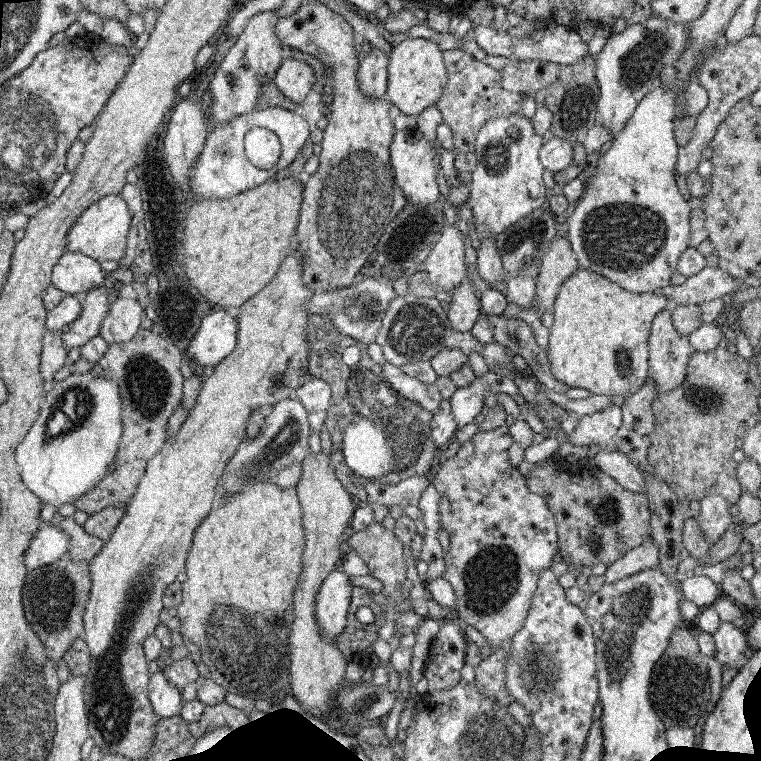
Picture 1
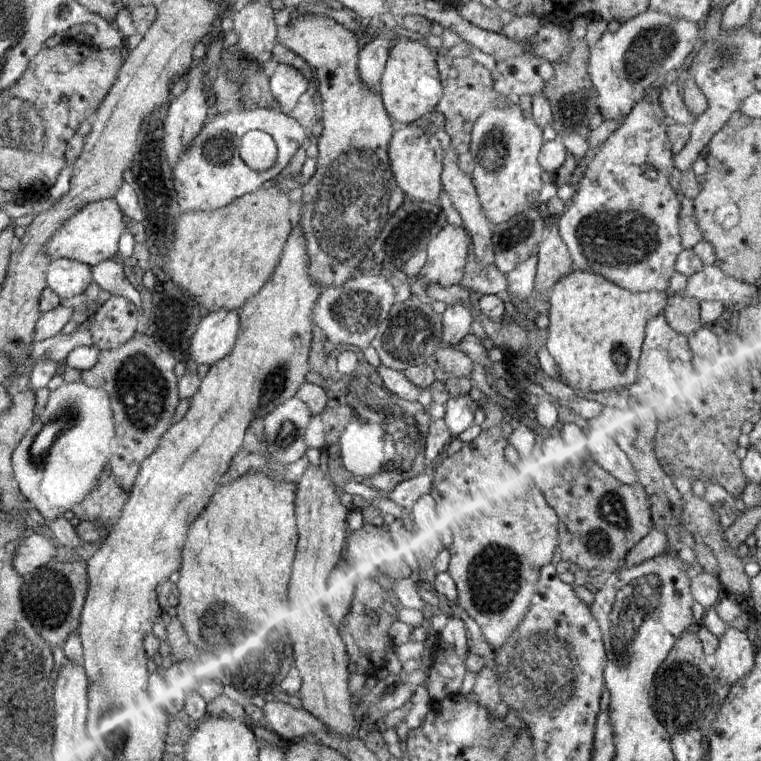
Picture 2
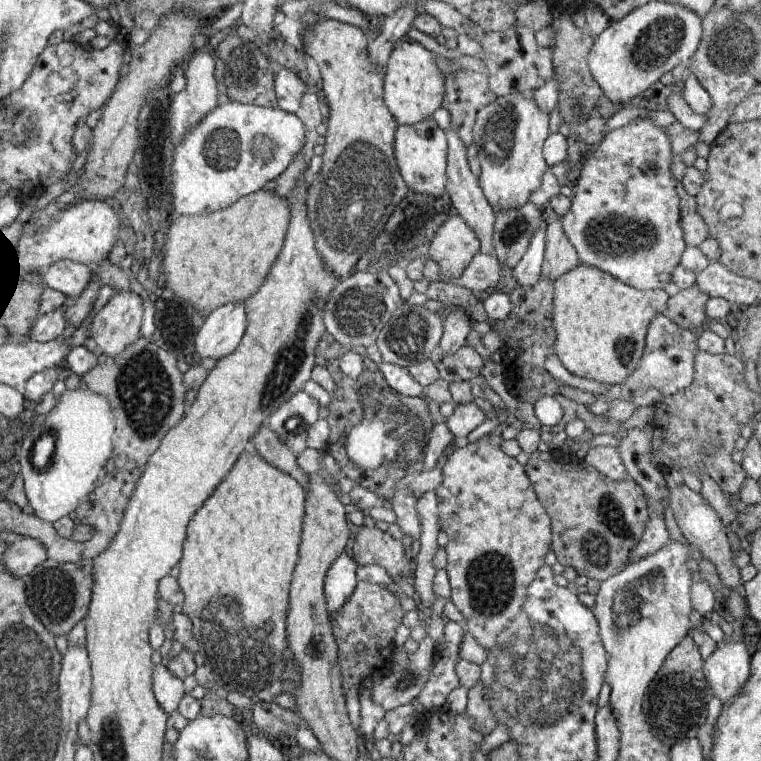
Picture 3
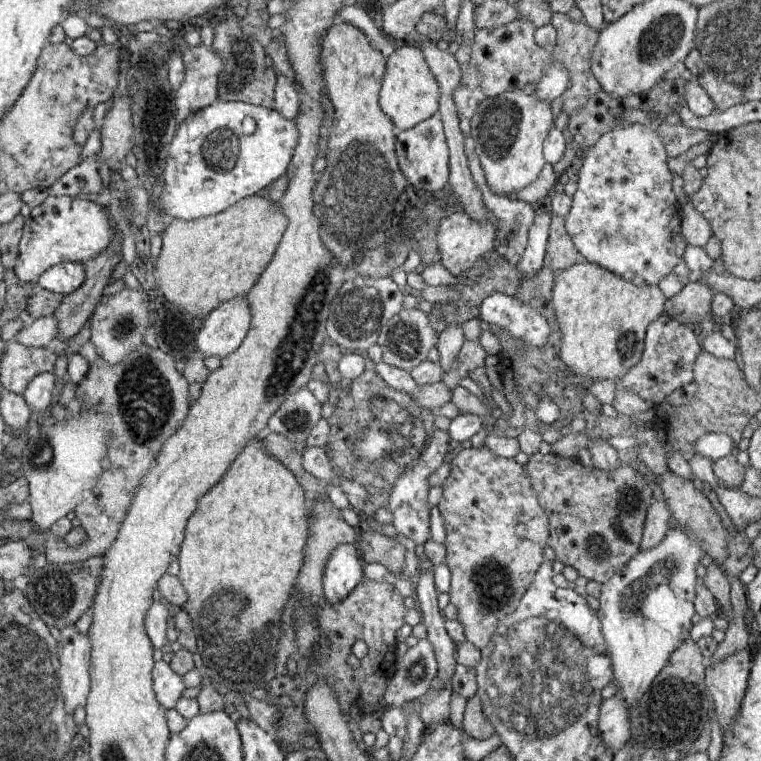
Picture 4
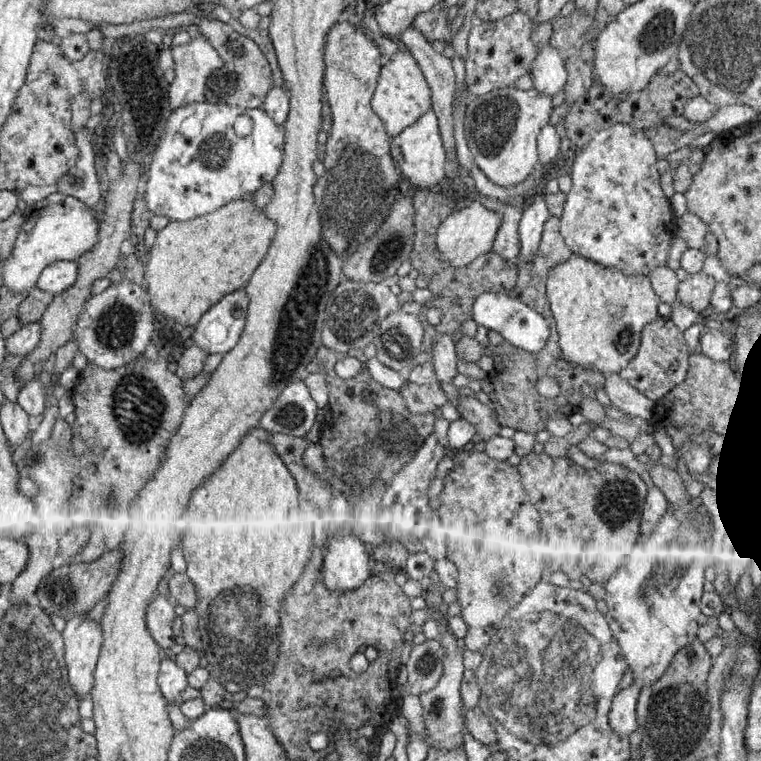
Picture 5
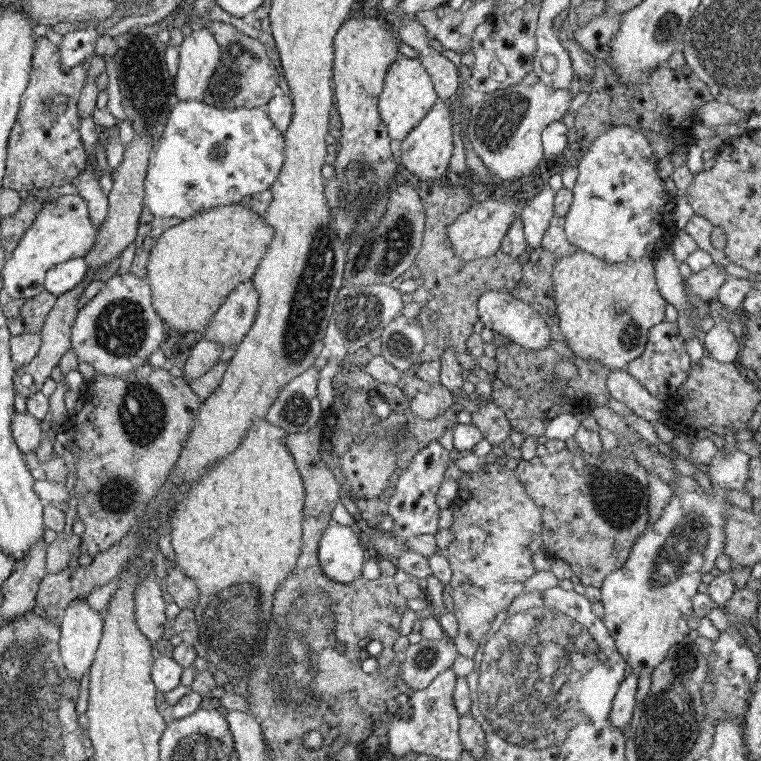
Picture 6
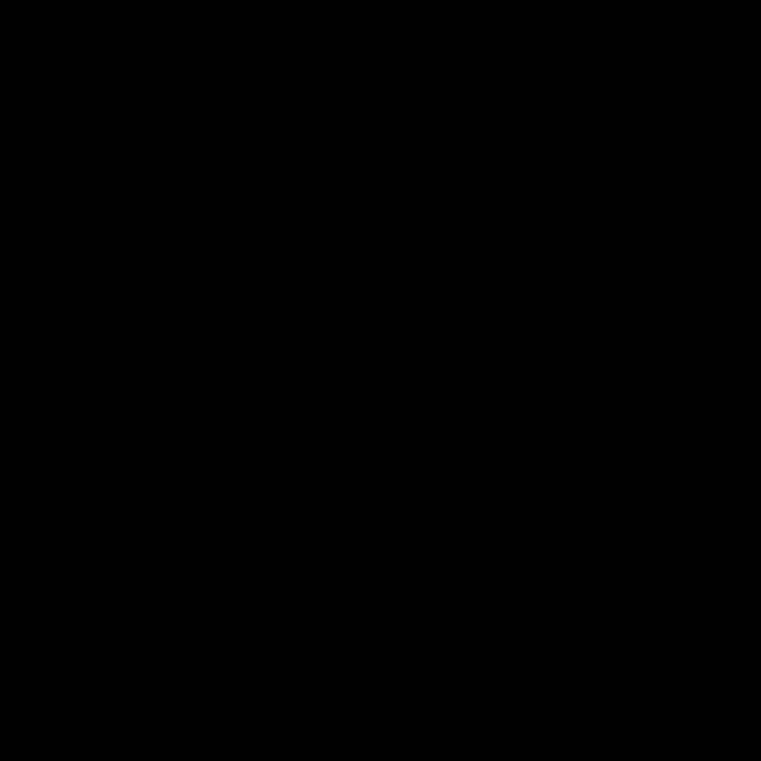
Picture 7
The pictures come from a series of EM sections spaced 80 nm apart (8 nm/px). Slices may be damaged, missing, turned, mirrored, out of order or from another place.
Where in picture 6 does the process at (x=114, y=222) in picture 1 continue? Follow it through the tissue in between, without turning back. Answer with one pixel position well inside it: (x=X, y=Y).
(x=64, y=231)

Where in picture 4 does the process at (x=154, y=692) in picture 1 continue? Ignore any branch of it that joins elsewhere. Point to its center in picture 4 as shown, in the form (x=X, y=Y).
(x=170, y=687)

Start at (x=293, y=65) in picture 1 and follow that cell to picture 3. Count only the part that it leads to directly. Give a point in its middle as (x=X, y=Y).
(x=289, y=87)

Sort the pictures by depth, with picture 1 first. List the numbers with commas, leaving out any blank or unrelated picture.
1, 2, 3, 4, 5, 6

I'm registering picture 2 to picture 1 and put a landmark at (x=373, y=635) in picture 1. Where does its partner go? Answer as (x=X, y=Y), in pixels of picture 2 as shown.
(x=377, y=633)

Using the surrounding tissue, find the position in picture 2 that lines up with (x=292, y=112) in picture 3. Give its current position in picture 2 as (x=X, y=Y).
(x=288, y=114)

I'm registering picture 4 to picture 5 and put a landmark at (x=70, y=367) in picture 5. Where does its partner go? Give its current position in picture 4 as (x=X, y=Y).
(x=76, y=367)

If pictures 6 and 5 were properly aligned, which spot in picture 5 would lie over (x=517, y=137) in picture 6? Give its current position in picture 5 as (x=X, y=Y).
(x=511, y=137)

